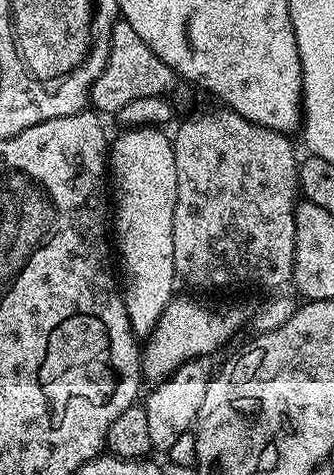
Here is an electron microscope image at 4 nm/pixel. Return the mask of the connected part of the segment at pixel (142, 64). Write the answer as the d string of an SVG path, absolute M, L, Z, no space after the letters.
M118 19L111 31L111 51L107 55L107 67L103 67L103 75L95 79L89 92L92 108L98 114L116 115L131 99L147 99L148 97L163 97L172 94L172 89L179 84L179 78L143 39L131 28L131 23Z

